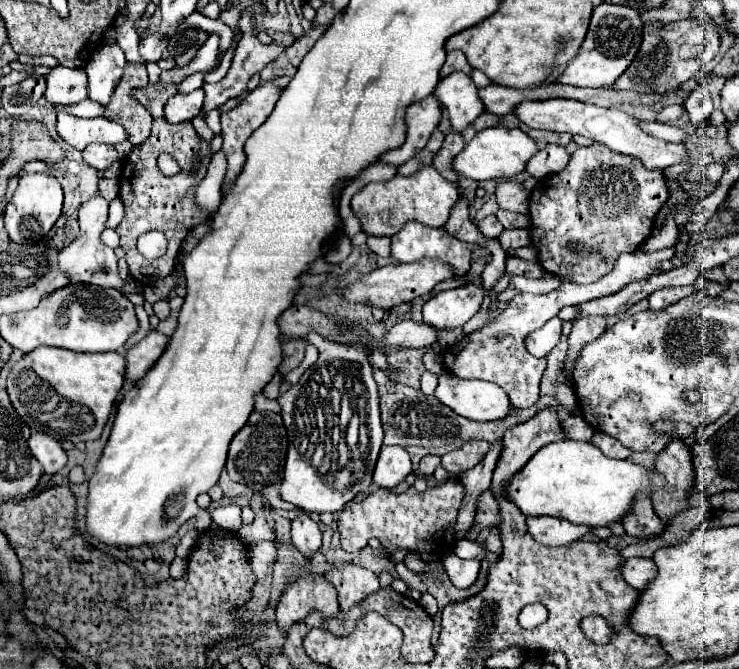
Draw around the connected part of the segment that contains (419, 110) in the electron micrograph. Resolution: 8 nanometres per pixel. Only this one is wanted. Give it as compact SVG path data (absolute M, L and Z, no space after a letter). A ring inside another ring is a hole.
M428 95L426 99L410 105L406 111L406 125L408 125L406 143L394 151L384 153L380 161L402 165L404 161L412 159L420 149L424 149L428 137L432 135L432 129L438 127L440 119L442 119L442 105L434 95Z

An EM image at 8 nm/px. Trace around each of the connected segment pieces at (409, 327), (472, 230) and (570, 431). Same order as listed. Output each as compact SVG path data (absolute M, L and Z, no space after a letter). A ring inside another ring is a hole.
M404 319L404 321L396 323L388 331L384 345L386 347L402 347L402 345L408 345L408 347L420 349L420 347L434 345L436 339L438 339L438 331L432 329L432 325L416 323L414 319Z
M460 197L460 201L454 205L450 219L444 225L444 231L460 241L470 241L470 243L486 243L486 237L476 229L476 225L468 217L468 199Z
M570 415L570 417L562 423L562 427L564 427L564 431L566 431L568 437L578 439L578 441L590 441L590 437L592 437L592 433L594 433L594 429L592 429L582 417L574 417L574 415Z

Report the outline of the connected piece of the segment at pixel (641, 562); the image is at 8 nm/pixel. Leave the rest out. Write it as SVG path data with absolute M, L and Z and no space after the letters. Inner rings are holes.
M632 557L624 563L624 579L634 587L634 589L644 589L656 575L658 575L658 569L656 565L652 563L652 559L638 559L638 557Z

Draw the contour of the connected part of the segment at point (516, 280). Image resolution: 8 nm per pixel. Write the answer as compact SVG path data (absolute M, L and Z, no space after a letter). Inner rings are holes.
M546 275L542 279L524 279L524 277L512 277L510 285L514 285L520 291L530 291L530 293L548 293L554 291L560 285L560 277Z

